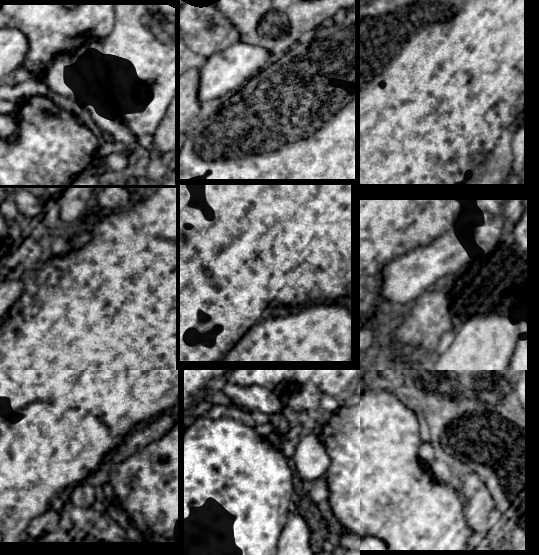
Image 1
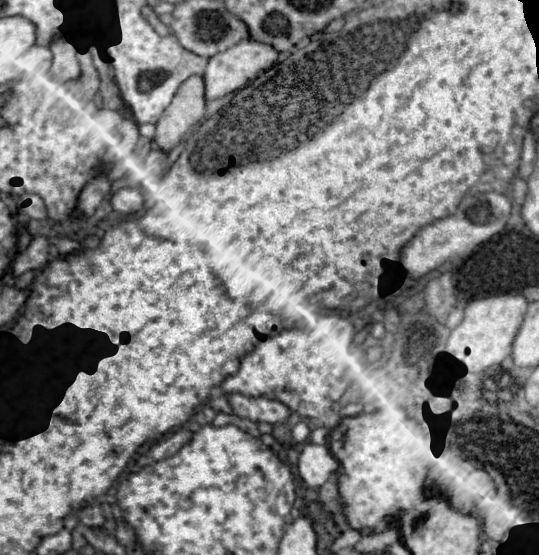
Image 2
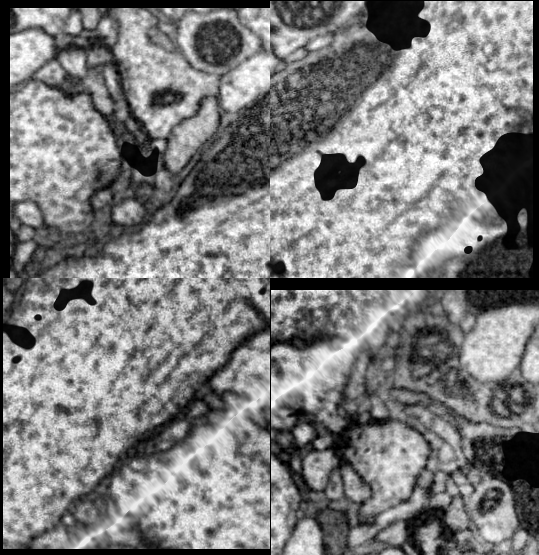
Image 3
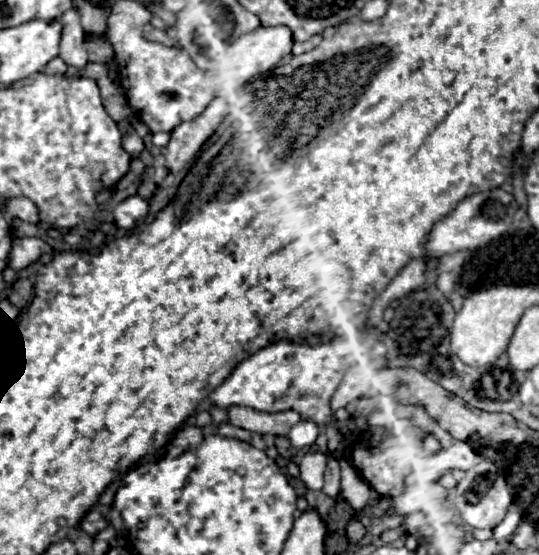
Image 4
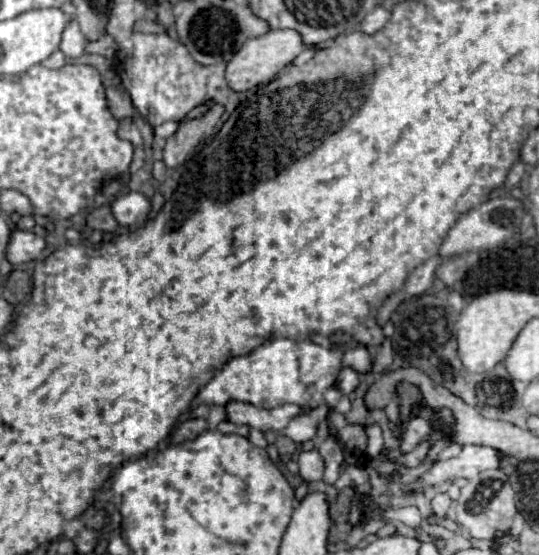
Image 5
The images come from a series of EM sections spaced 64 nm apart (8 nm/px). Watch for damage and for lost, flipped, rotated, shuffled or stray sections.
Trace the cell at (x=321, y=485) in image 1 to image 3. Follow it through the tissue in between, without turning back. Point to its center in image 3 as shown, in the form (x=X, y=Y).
(x=335, y=490)

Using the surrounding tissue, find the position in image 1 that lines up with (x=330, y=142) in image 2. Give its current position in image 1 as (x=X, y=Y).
(x=330, y=140)

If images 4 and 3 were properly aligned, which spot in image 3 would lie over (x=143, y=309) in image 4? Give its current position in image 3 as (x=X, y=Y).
(x=137, y=300)

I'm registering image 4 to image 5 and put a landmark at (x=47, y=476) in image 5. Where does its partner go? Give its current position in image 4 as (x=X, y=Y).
(x=50, y=483)

